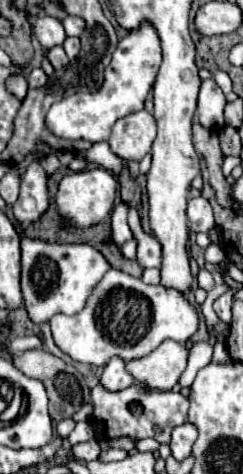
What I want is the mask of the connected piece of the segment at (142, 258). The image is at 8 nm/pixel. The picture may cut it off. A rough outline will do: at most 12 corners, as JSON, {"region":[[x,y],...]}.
{"region":[[130,206],[130,230],[138,242],[138,264],[162,268],[158,238],[142,230],[136,206]]}

